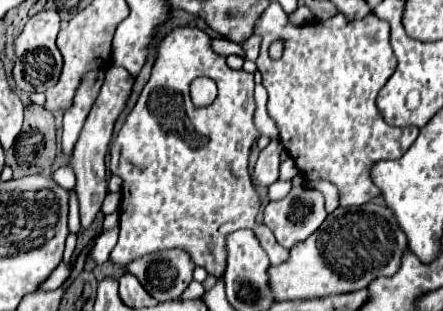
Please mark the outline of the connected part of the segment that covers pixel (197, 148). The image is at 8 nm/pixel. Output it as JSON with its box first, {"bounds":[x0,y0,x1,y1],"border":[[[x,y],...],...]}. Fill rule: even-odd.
{"bounds":[109,27,289,279],"border":[[[177,27],[161,41],[151,79],[147,81],[137,105],[127,115],[117,139],[113,139],[109,149],[109,171],[123,179],[119,205],[121,233],[115,249],[111,251],[111,261],[129,263],[153,251],[179,247],[191,253],[195,265],[219,279],[223,277],[227,263],[225,237],[239,229],[251,229],[255,233],[259,245],[269,255],[271,265],[279,265],[289,259],[289,251],[277,245],[273,233],[265,225],[257,223],[261,201],[249,177],[249,153],[253,143],[261,137],[253,125],[253,87],[253,75],[245,73],[243,69],[229,69],[225,57],[211,49],[211,39],[205,35],[205,31],[197,27]],[[197,77],[209,77],[217,81],[219,99],[215,99],[209,107],[195,107],[191,101],[189,85]]]}

